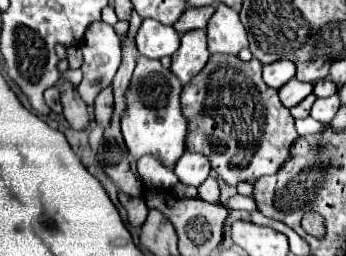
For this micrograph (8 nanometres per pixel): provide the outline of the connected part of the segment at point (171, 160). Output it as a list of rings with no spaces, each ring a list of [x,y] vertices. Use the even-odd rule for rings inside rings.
[[[139,57],[137,67],[133,71],[131,85],[125,93],[127,109],[121,117],[121,131],[133,159],[139,159],[147,153],[155,155],[163,165],[173,167],[177,159],[185,151],[185,135],[187,135],[187,119],[181,111],[181,89],[183,83],[171,69],[165,69],[161,61]]]

